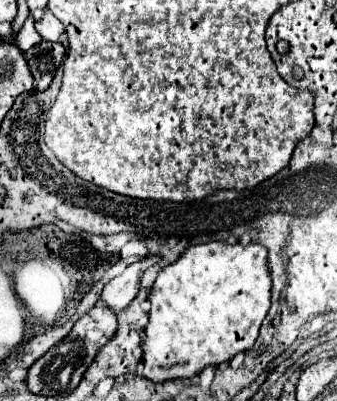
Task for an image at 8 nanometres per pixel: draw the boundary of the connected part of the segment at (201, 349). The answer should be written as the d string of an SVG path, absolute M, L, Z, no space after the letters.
M212 241L212 243L204 243L204 245L194 245L186 251L186 255L182 255L182 259L178 259L178 263L172 263L170 267L166 267L162 273L158 273L158 279L156 283L152 285L152 291L150 291L150 321L144 329L144 357L142 357L142 375L154 383L166 383L166 381L174 381L174 379L186 379L186 377L196 377L200 375L200 371L204 371L206 367L210 365L224 365L228 363L232 357L240 353L246 353L254 347L256 339L258 339L258 331L260 331L260 325L264 321L264 317L268 315L268 309L270 309L270 287L272 287L272 281L270 281L270 273L268 273L268 267L266 267L266 247L258 245L258 243L248 243L246 247L242 245L226 245L226 243L218 243L218 241Z

